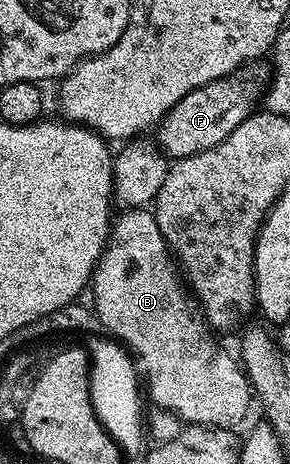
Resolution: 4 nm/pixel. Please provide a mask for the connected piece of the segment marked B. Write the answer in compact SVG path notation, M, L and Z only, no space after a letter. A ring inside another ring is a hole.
M133 207L124 210L122 214L120 219L118 216L111 224L107 245L95 264L95 274L91 277L89 295L91 291L92 297L95 298L94 312L102 326L107 331L111 330L110 334L129 348L142 378L147 378L145 391L146 394L147 391L151 394L151 403L156 408L171 411L187 425L202 425L216 429L234 428L234 423L239 423L246 417L247 406L253 403L251 385L242 366L232 356L231 360L215 344L214 337L210 335L212 332L209 330L209 324L203 318L196 300L189 294L186 286L179 287L180 276L155 220L154 210Z

